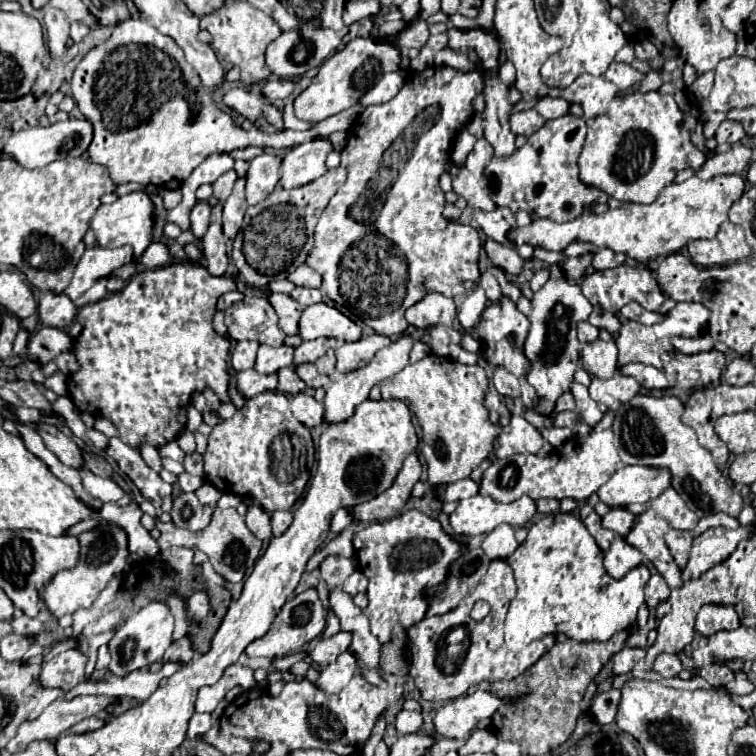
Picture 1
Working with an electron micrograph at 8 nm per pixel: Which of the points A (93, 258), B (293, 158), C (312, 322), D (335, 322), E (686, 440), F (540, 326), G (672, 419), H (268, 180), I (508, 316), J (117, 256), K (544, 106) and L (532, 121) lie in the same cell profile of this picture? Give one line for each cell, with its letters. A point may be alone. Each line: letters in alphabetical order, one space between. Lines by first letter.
A J
B
C D
E G
F
H
I
K
L

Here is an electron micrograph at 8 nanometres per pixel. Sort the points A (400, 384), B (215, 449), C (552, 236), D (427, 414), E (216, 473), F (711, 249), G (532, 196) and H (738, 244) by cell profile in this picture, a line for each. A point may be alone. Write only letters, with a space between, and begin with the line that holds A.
A D
B E
C
F H
G

